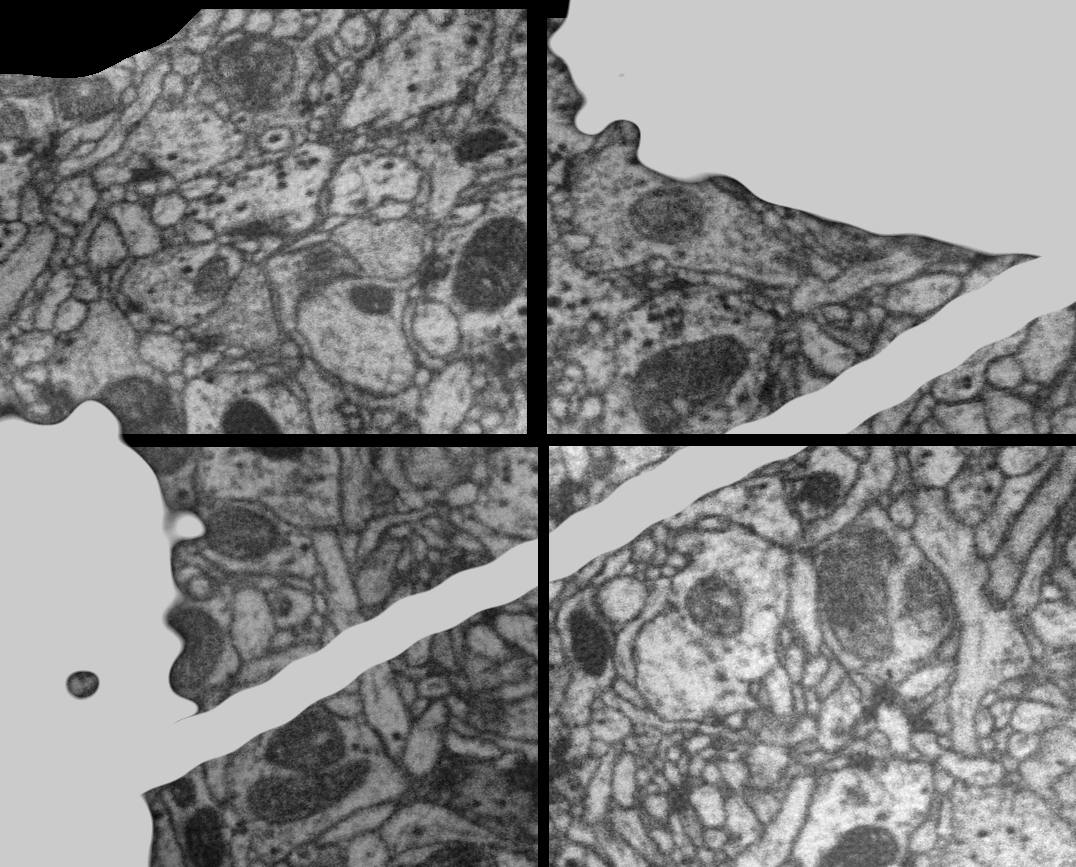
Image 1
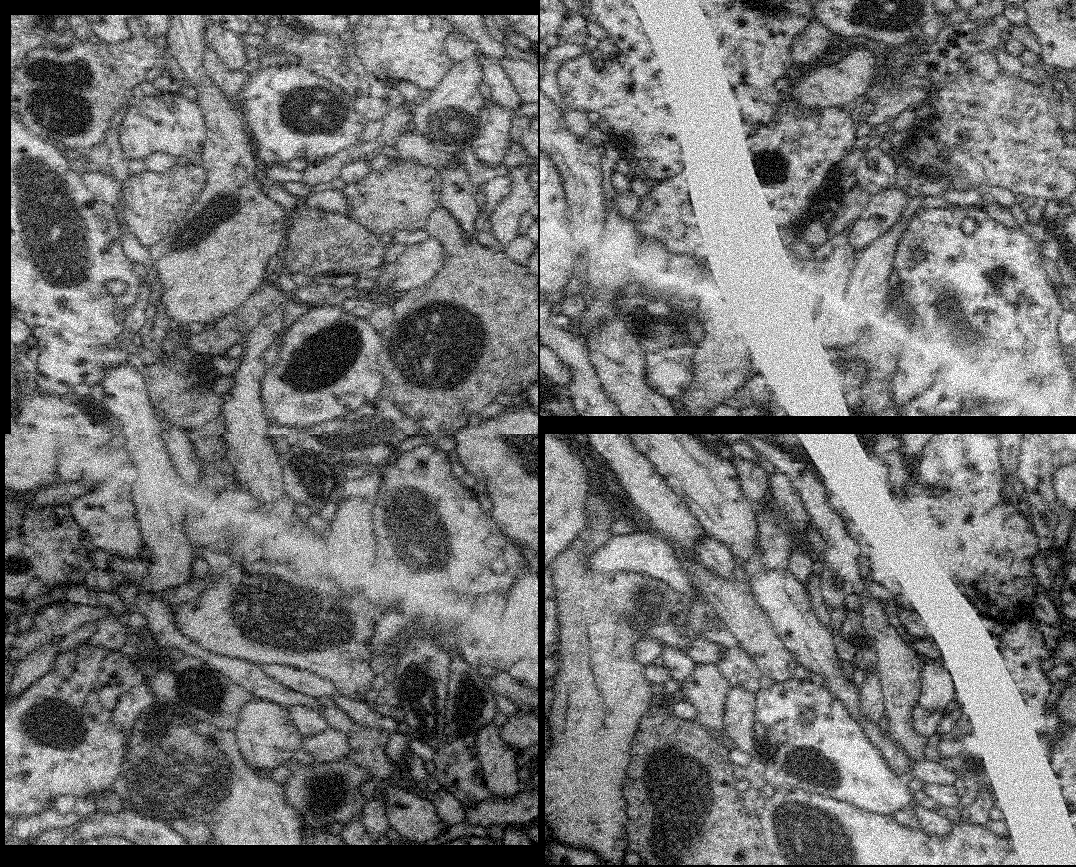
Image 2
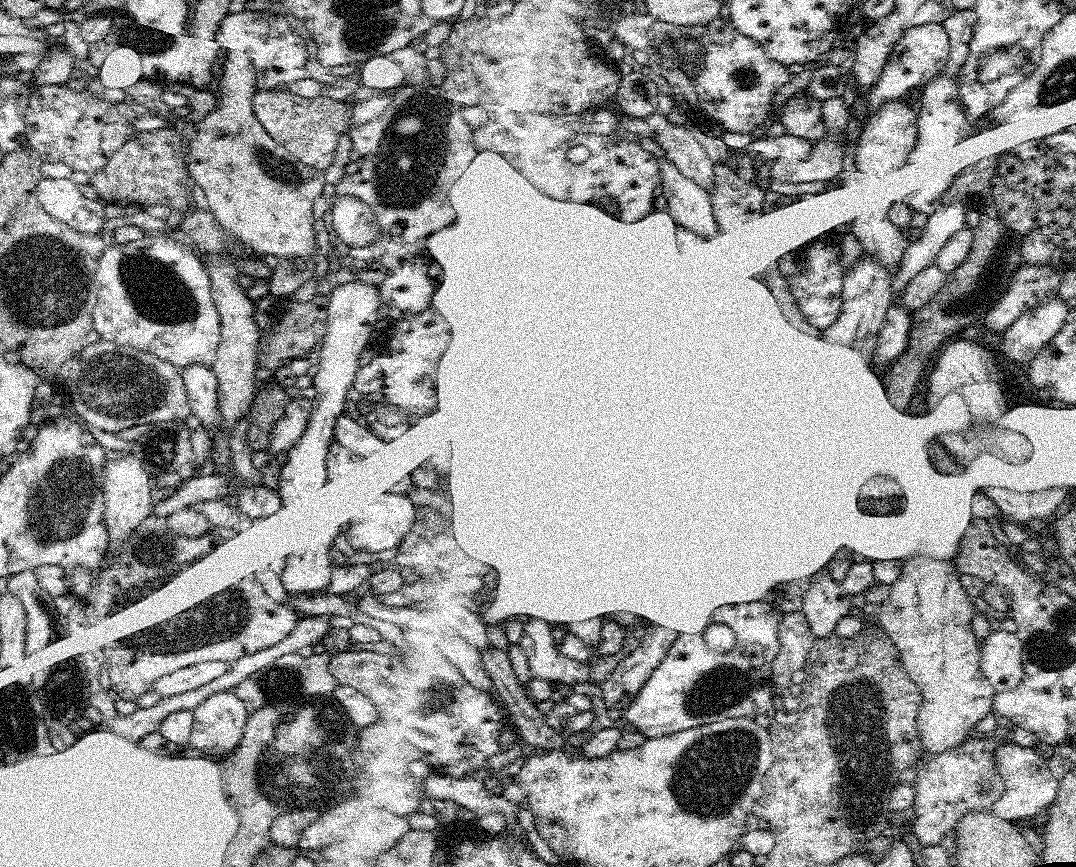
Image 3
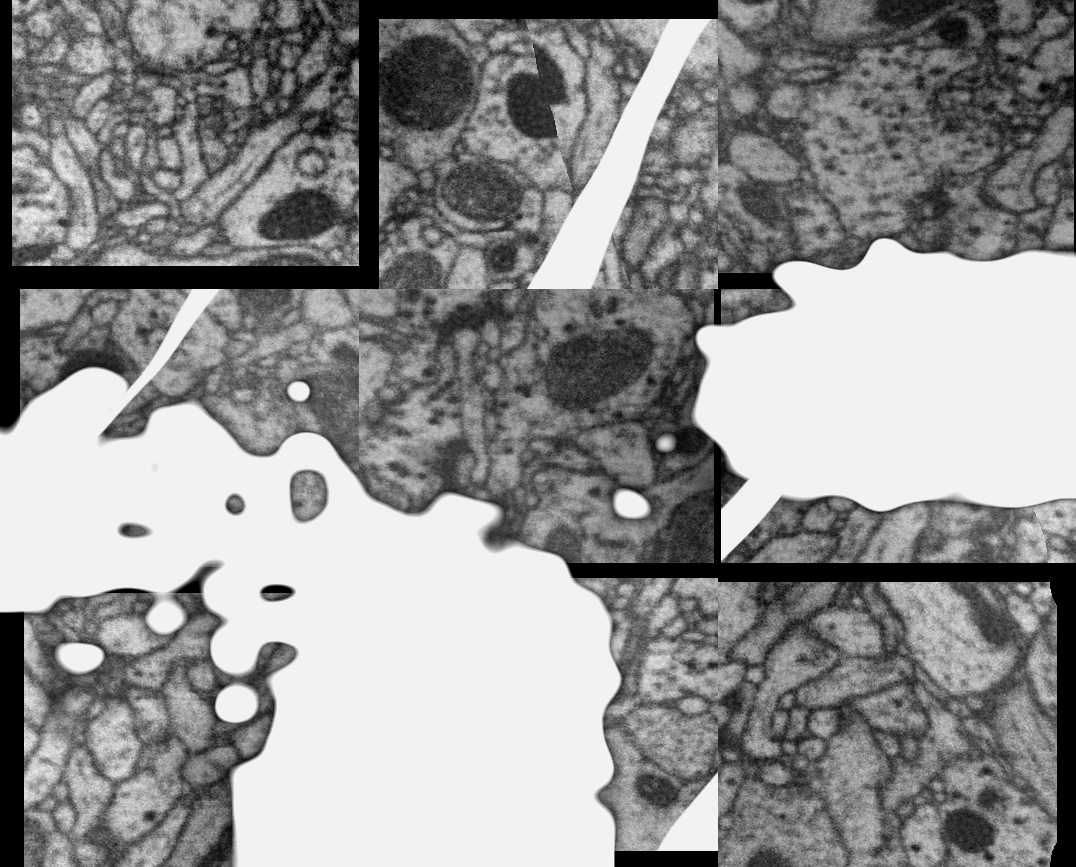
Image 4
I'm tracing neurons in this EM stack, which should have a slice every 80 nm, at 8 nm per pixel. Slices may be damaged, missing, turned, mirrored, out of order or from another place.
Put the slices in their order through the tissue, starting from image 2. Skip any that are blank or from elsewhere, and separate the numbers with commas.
2, 3, 4, 1

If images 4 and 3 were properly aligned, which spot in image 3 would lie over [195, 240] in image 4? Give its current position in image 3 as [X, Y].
[618, 731]

